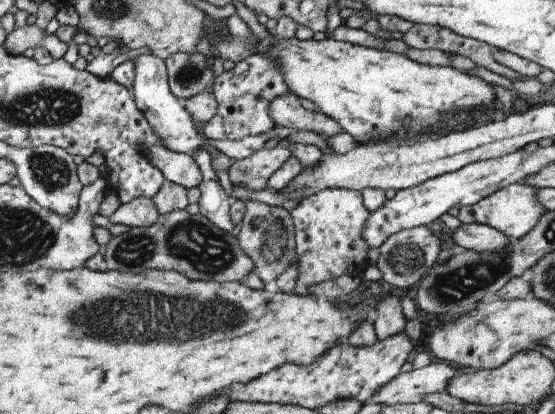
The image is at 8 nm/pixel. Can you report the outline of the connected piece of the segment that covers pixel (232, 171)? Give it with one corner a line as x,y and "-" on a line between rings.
263,148
251,154
248,158
235,161
233,168
229,168
229,179
233,183
251,188
264,190
269,178
293,156
292,150
287,148

